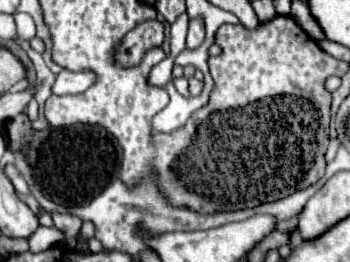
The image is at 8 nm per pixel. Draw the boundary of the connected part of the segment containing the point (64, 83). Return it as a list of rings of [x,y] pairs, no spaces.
[[[60,71],[56,75],[52,93],[54,95],[78,95],[82,91],[86,91],[90,85],[94,83],[94,75],[88,71],[82,73],[72,73],[72,71]]]

